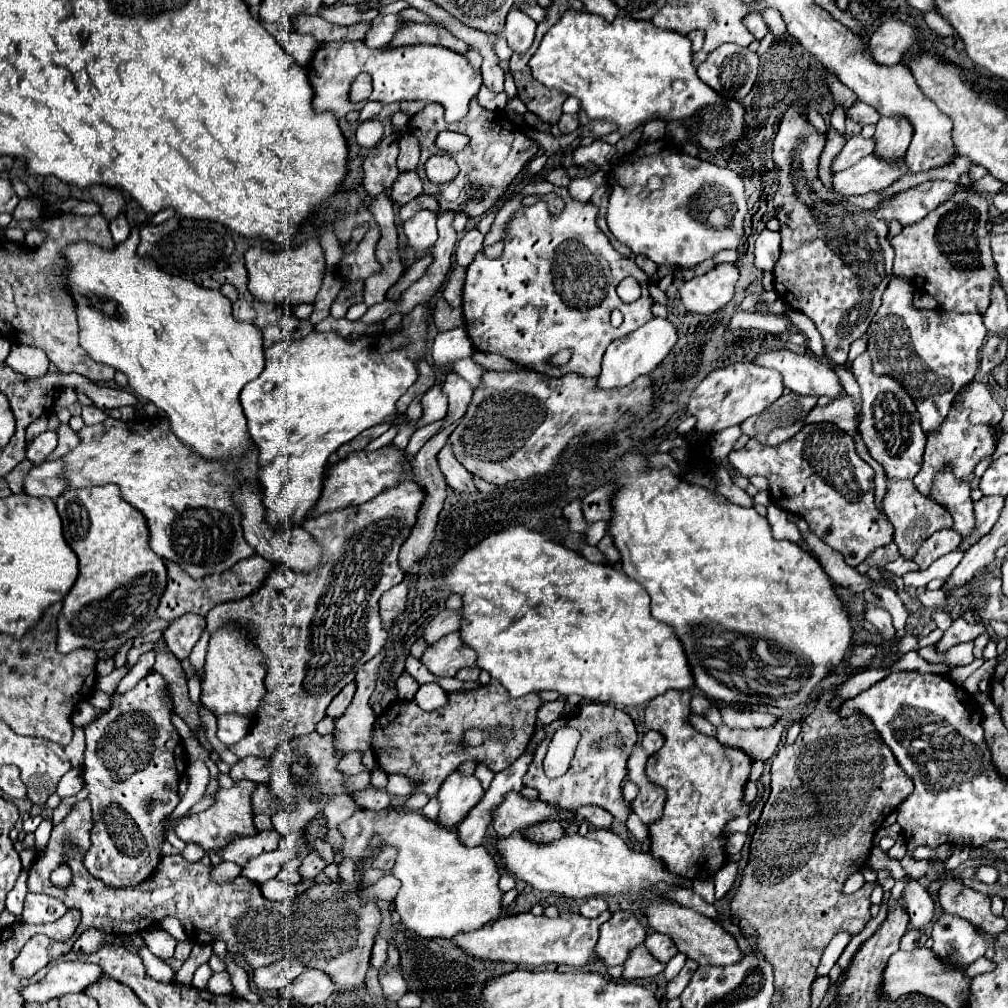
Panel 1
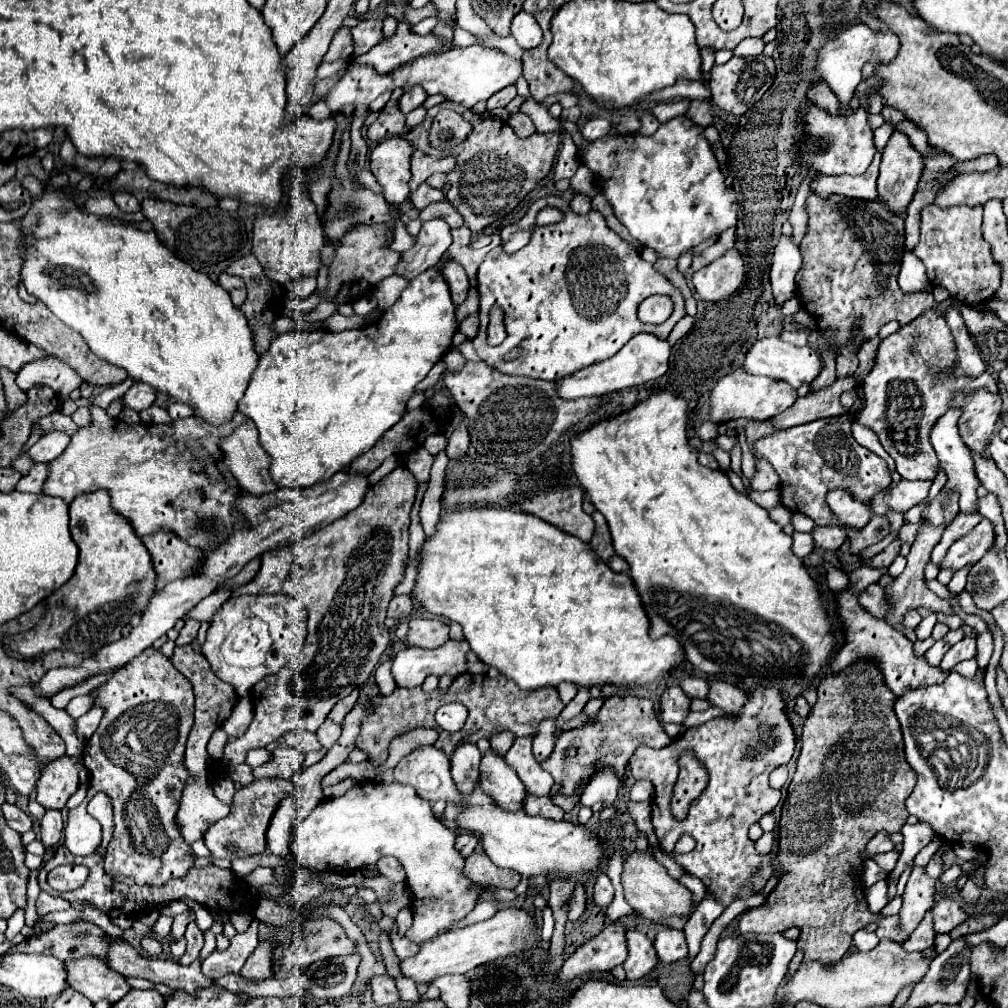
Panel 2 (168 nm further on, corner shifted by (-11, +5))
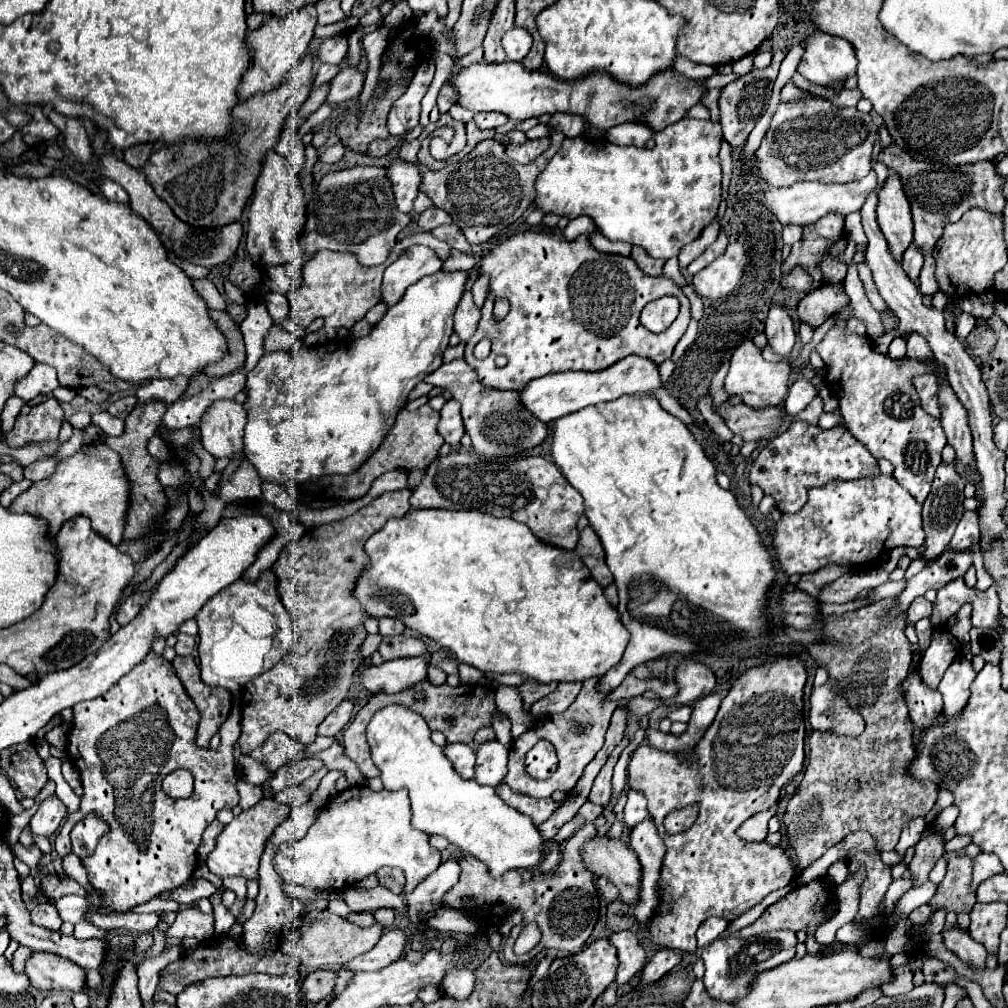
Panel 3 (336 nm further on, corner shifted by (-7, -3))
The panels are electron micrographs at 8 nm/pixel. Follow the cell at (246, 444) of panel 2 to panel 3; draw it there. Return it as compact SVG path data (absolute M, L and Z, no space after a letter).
M218 400L202 416L202 444L214 458L244 458L246 412L234 400Z

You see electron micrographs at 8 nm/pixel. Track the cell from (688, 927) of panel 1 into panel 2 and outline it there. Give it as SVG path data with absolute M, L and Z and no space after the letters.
M634 850L624 858L624 870L622 870L622 888L624 888L624 896L626 902L644 918L658 922L662 918L668 916L684 916L684 914L692 914L694 912L694 902L692 902L692 894L678 884L674 878L668 876L666 868L662 864L658 864L648 850Z

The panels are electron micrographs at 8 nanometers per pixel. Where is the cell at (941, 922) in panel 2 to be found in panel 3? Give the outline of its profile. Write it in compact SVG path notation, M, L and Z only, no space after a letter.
M960 928L942 930L942 940L948 950L952 950L960 956L960 960L970 962L976 968L984 968L986 948L980 942L972 940L972 936L968 936L966 930L960 930Z

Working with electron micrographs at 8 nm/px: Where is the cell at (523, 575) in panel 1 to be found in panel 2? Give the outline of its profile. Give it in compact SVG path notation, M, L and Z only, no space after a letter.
M478 508L478 510L458 510L458 512L446 512L440 516L436 524L434 536L426 538L418 552L418 566L416 566L416 582L412 590L412 598L430 614L442 616L450 622L458 622L462 626L462 632L466 636L466 642L470 644L470 650L488 666L494 666L500 670L500 674L514 680L524 690L536 690L542 686L558 686L560 682L574 682L578 686L596 686L596 684L614 684L614 686L646 686L652 680L656 680L660 674L672 670L682 662L684 650L672 636L662 636L658 640L652 640L648 630L648 616L644 612L644 606L640 602L640 596L636 588L632 586L630 576L616 574L604 564L586 542L580 542L572 534L560 532L556 526L550 526L548 522L516 510L504 510L504 508Z

